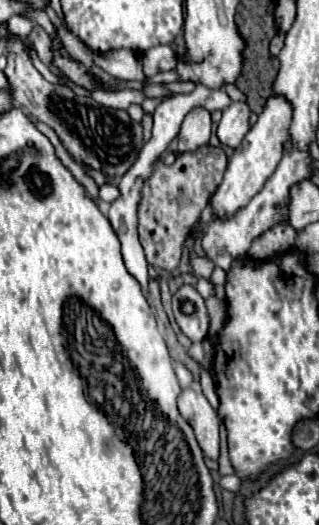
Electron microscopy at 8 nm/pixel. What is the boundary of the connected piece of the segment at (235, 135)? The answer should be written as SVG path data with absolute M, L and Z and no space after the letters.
M232 102L224 112L222 112L222 120L218 122L218 140L224 144L224 146L230 146L230 148L236 148L244 134L250 130L250 124L248 124L248 118L250 118L250 108L246 102Z

